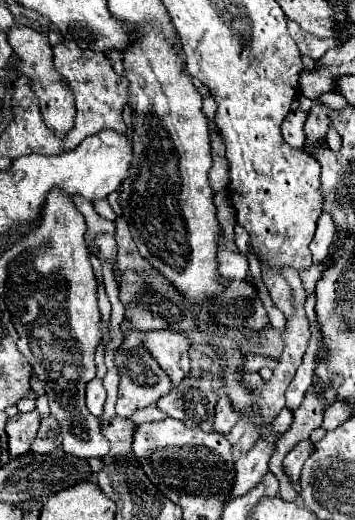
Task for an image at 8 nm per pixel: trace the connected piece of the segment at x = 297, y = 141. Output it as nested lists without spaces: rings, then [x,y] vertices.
[[[294,109],[288,113],[288,117],[282,123],[282,137],[294,149],[304,147],[304,131],[302,131],[304,121],[306,121],[306,113],[302,109]]]

